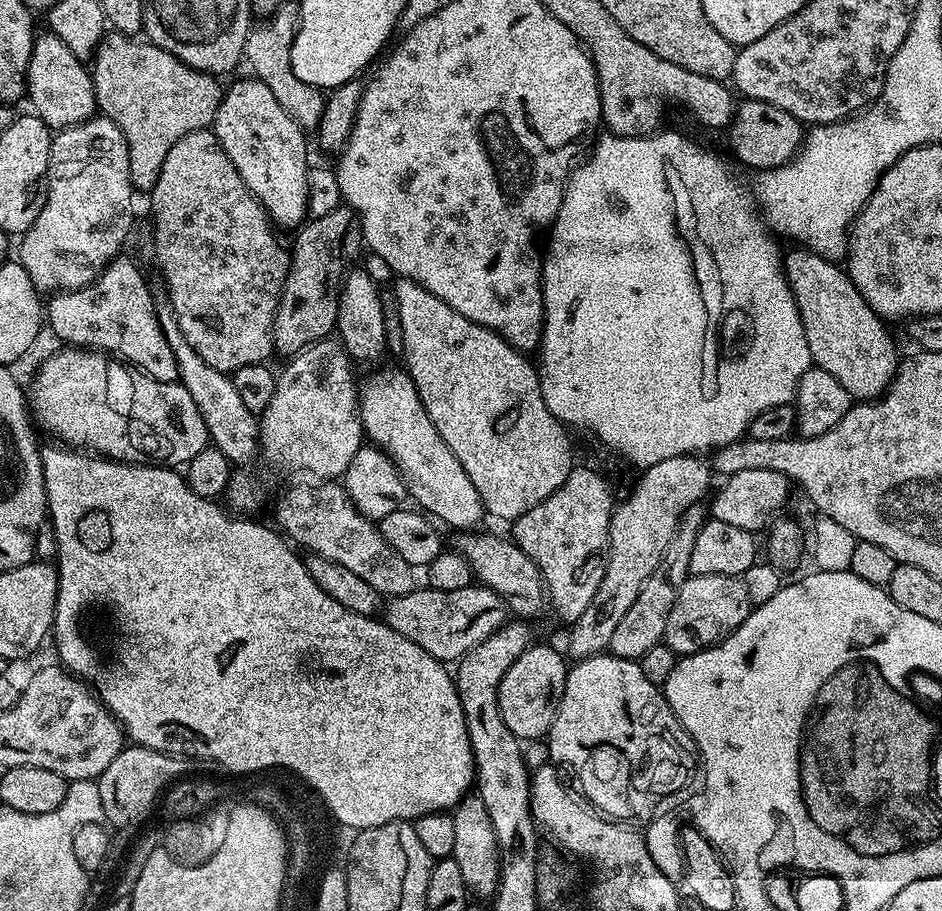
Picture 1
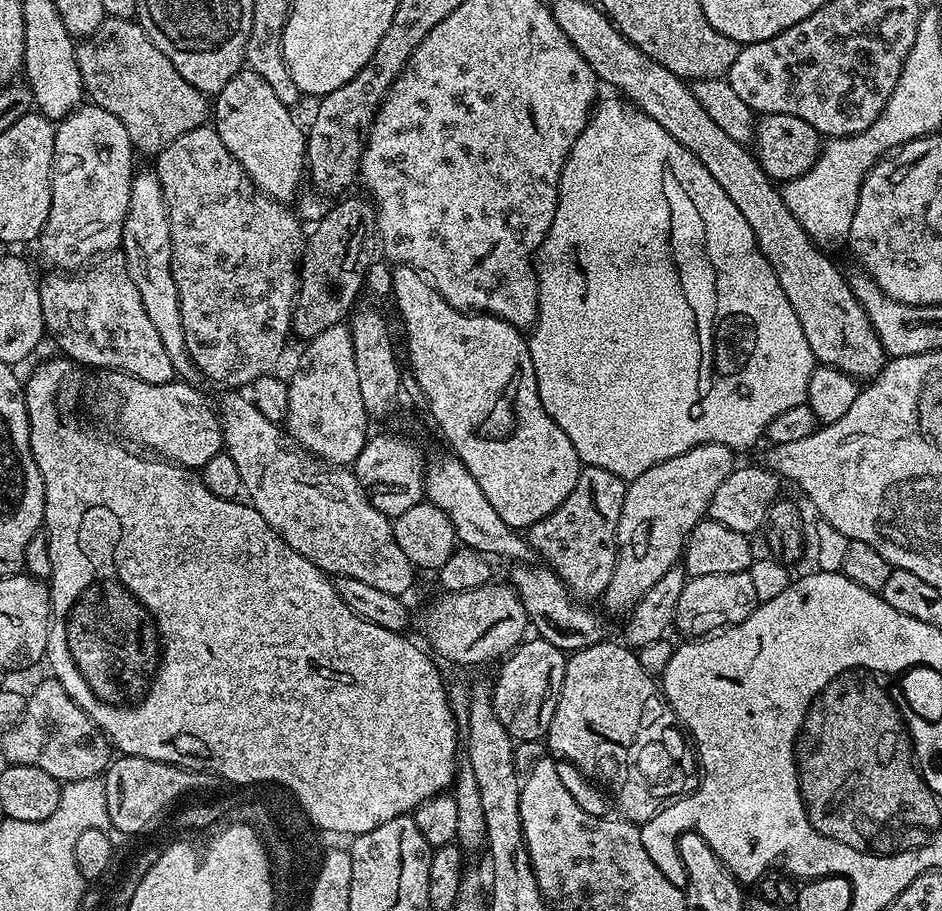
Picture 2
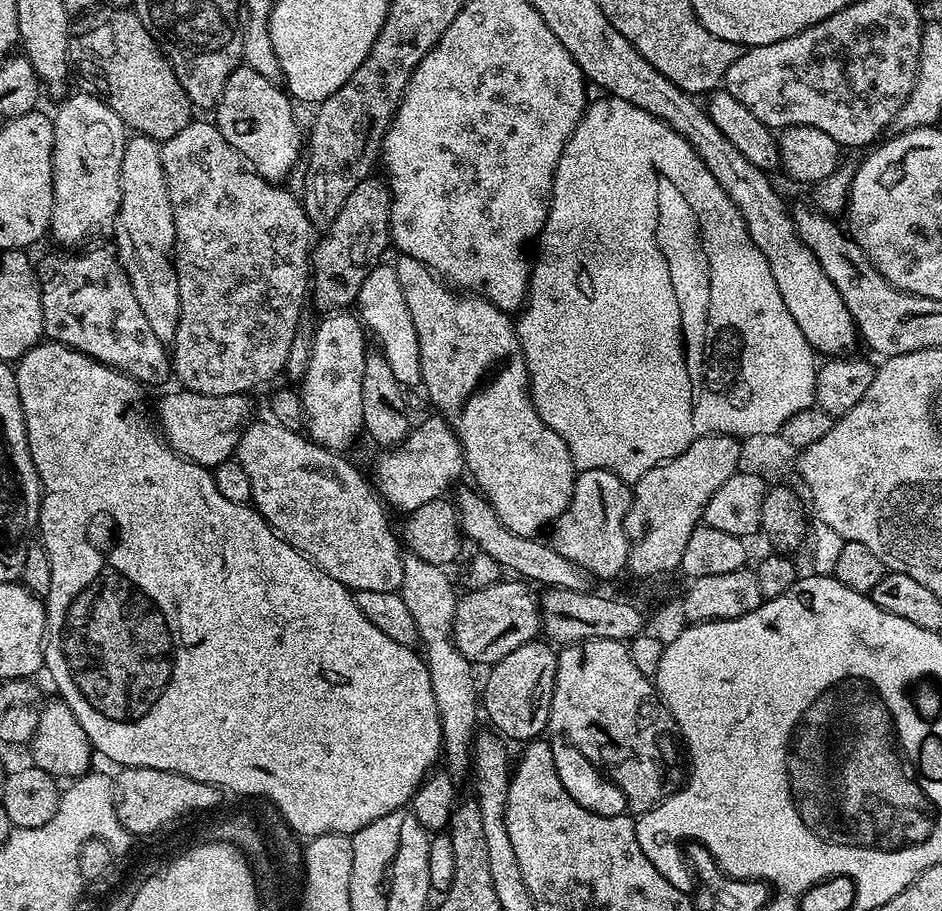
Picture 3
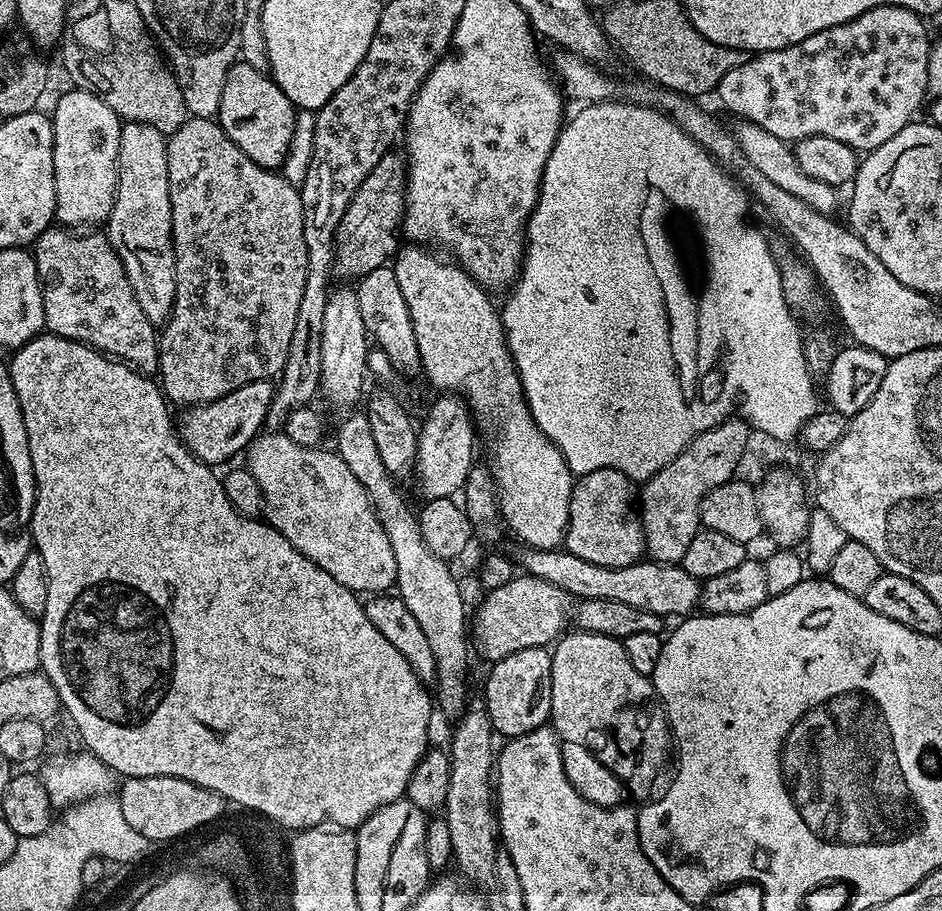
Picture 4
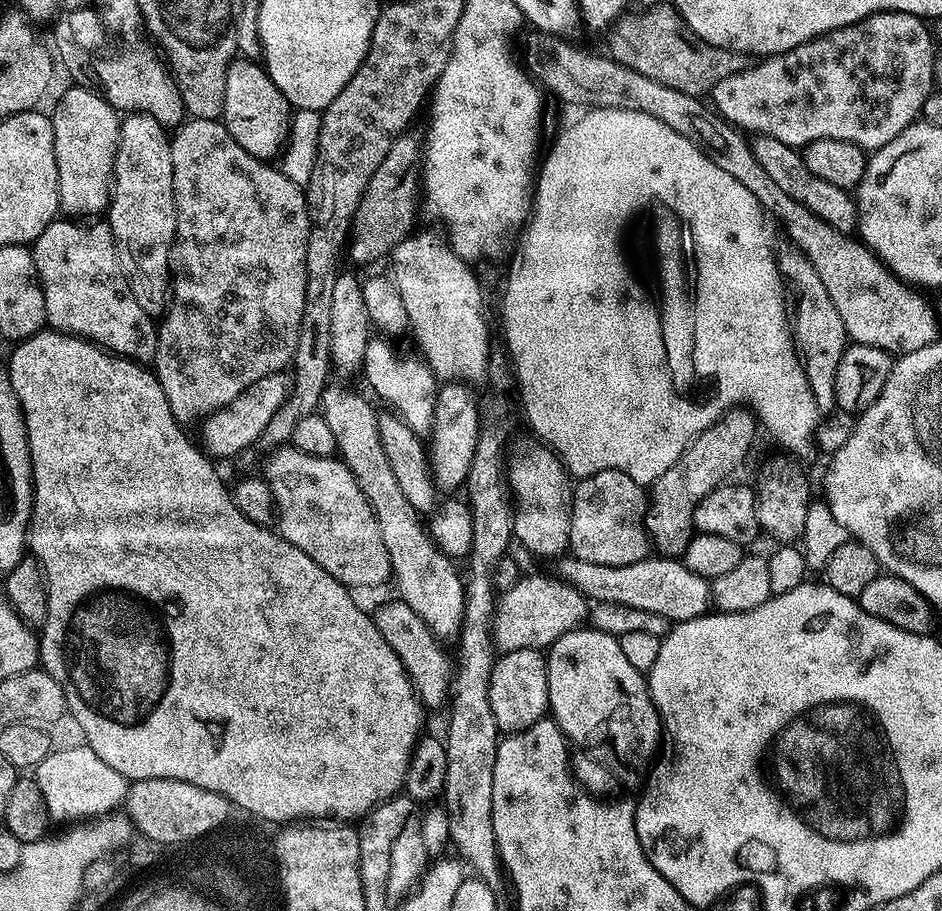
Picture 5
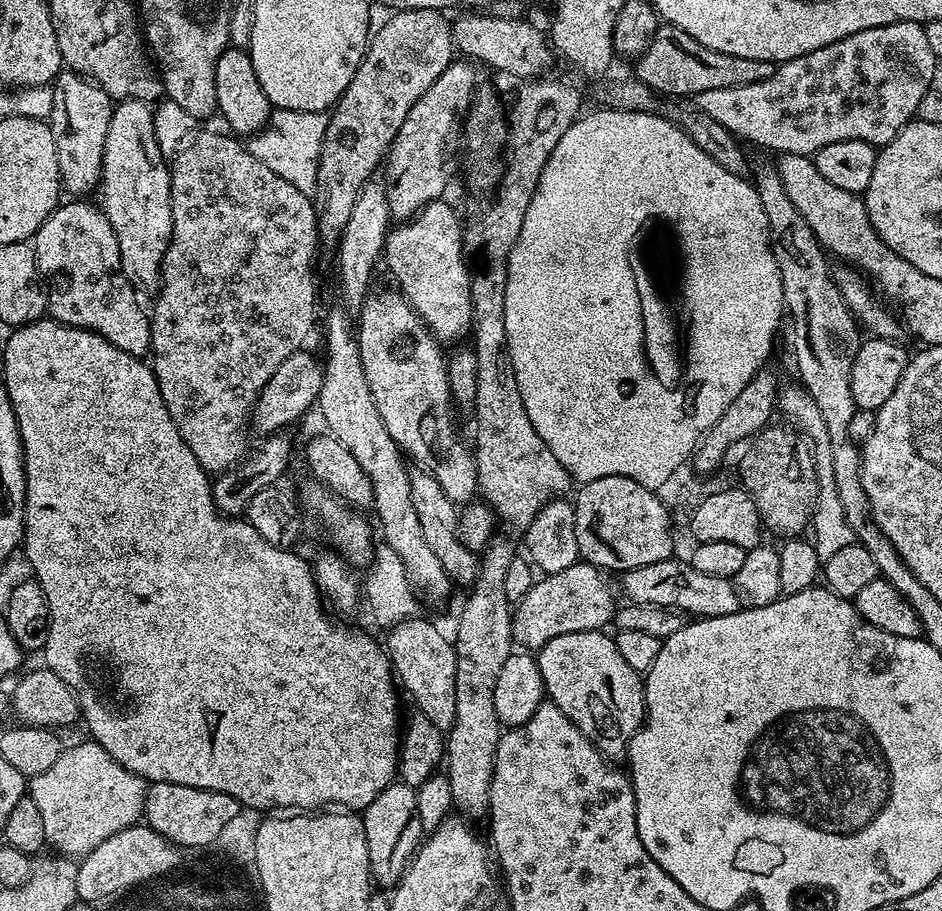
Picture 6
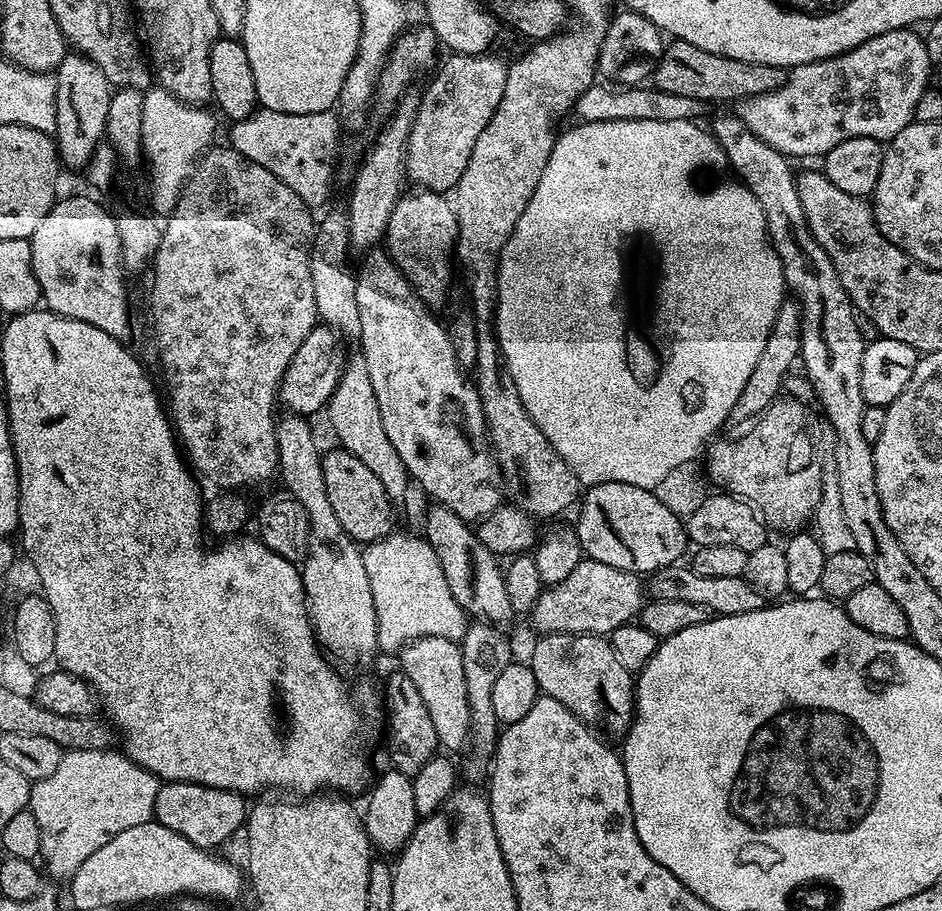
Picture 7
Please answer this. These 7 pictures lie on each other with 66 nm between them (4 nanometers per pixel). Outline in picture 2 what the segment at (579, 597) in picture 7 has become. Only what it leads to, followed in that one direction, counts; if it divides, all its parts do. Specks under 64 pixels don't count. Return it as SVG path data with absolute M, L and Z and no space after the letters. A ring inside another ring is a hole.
M490 582L469 592L440 594L425 610L420 628L428 639L427 647L441 661L449 660L452 664L488 664L498 656L507 657L525 639L524 631L529 631L530 625L520 601L520 593L507 583L496 583Z

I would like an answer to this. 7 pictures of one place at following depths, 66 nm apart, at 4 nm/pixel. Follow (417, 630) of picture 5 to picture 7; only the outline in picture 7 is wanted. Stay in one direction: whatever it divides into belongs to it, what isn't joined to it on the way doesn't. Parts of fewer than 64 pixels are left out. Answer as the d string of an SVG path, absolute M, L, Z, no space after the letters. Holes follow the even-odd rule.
M423 636L409 640L400 649L398 659L399 671L404 672L410 682L414 682L422 703L434 721L434 734L438 734L440 748L452 753L463 744L465 747L470 740L470 698L466 698L466 674L462 674L459 643L437 636Z

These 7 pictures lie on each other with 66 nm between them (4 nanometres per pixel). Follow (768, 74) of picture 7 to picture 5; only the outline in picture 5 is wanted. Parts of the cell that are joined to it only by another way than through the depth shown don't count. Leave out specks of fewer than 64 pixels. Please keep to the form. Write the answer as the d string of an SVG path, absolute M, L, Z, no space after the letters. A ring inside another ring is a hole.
M660 2L655 8L649 8L636 16L621 15L611 29L612 41L609 42L607 51L613 60L616 60L622 66L630 66L630 70L638 70L638 74L646 74L646 78L654 78L654 82L662 82L662 86L674 86L674 90L682 90L682 94L703 97L711 93L718 82L723 82L730 78L732 74L745 72L750 66L749 57L743 52L726 50L718 46L710 46L694 30L686 26L686 22L677 14L676 9L671 3Z

